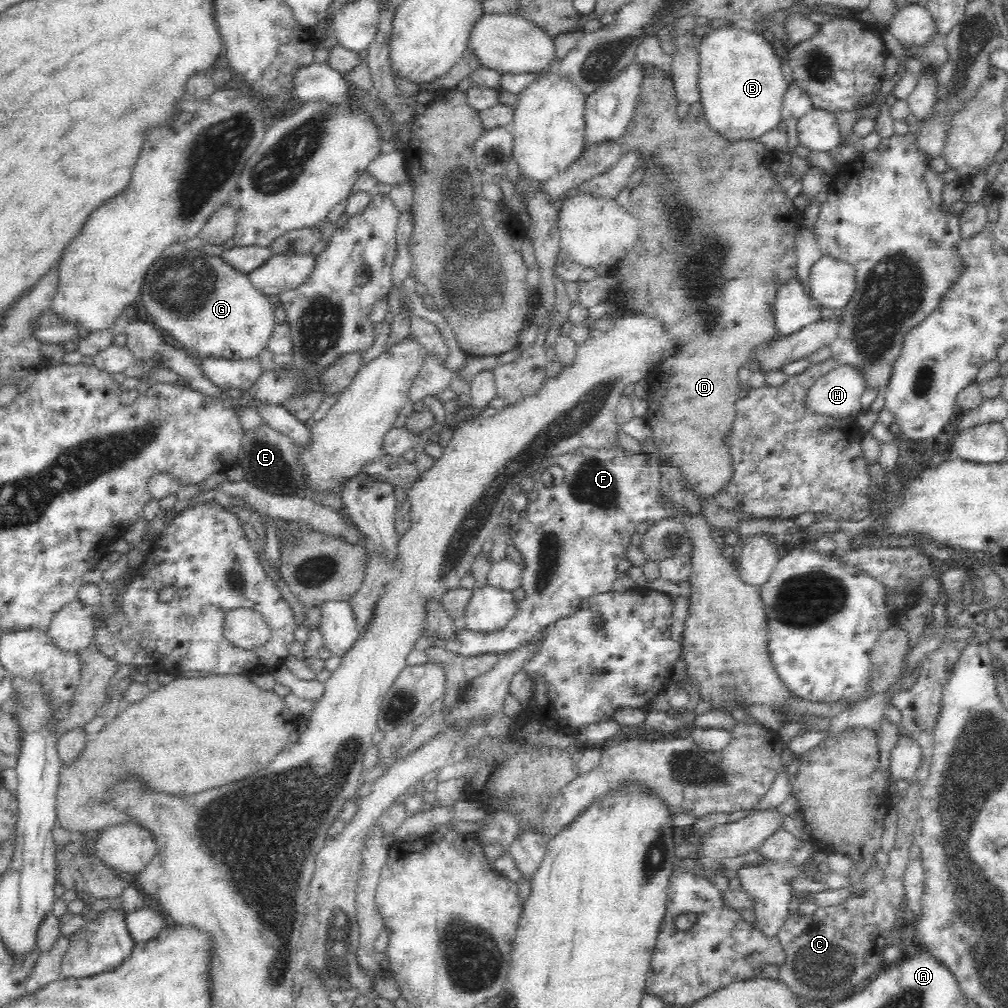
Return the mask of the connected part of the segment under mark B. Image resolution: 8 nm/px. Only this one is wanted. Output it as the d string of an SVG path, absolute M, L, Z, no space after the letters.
M727 25L705 34L699 48L699 103L710 128L732 142L758 141L777 128L782 122L782 98L787 83L780 71L782 62L767 35Z

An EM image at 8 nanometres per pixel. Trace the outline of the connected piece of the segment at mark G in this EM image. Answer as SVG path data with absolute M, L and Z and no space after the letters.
M185 248L180 254L159 257L150 266L138 300L142 301L159 331L198 359L208 357L247 360L258 359L258 354L266 348L276 324L274 307L268 297L253 286L248 275L235 270L221 256L207 257L202 249Z

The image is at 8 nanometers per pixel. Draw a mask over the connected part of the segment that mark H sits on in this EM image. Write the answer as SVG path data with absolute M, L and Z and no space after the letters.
M838 365L812 383L804 395L803 408L826 417L861 420L860 397L866 390L863 380L853 367Z

